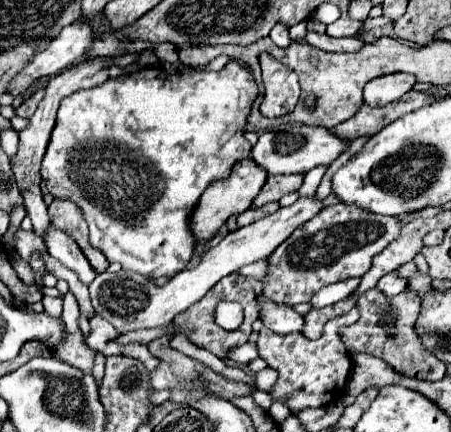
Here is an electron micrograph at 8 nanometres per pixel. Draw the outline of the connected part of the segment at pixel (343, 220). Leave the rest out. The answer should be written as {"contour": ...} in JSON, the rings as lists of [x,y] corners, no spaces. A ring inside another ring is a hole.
{"contour":[[[336,203],[324,207],[320,215],[298,227],[268,259],[268,273],[262,279],[262,293],[274,303],[296,305],[310,301],[322,287],[348,279],[362,277],[372,263],[372,257],[384,251],[394,239],[402,223],[392,215],[376,215],[362,211],[358,205]]]}

